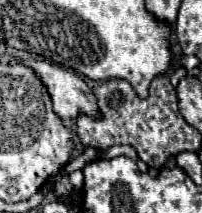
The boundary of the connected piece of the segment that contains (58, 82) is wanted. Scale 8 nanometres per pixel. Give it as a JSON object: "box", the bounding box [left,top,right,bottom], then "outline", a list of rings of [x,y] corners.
{"box":[17,59,101,119],"outline":[[[19,59],[17,63],[33,69],[35,75],[45,83],[53,101],[53,111],[61,119],[75,119],[79,113],[85,113],[89,117],[101,115],[91,87],[75,71],[39,59]]]}

